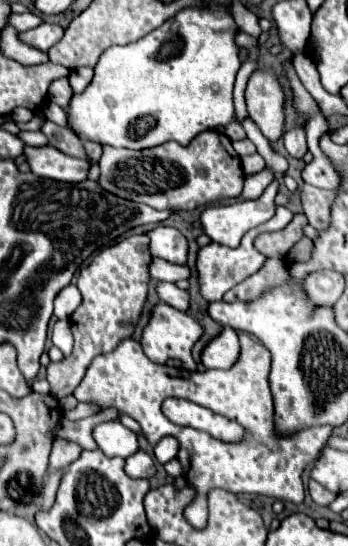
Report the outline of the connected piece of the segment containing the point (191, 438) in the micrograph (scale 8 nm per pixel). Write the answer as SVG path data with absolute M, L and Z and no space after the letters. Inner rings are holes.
M240 333L240 355L238 361L222 371L222 369L206 369L206 371L186 371L180 367L168 367L168 365L158 365L148 361L148 357L144 357L140 343L134 339L122 339L114 351L106 353L106 355L98 355L84 379L80 381L80 385L74 391L74 397L78 401L94 401L102 407L116 407L118 411L130 415L132 419L136 419L140 423L140 429L144 433L144 437L148 439L150 445L156 445L160 439L164 437L174 437L180 443L178 455L176 459L182 465L184 477L186 481L196 489L196 497L192 499L192 503L184 509L184 517L194 525L194 527L204 527L208 520L208 493L212 489L226 489L232 493L256 493L256 495L266 495L276 500L300 504L304 500L304 486L302 481L302 471L318 457L318 453L322 451L322 447L326 445L332 427L324 425L324 427L312 427L308 431L300 431L292 437L284 437L278 441L276 447L276 439L274 439L274 409L272 409L272 395L270 395L270 387L268 387L268 373L270 373L270 353L268 349L256 341L252 335L248 333ZM168 397L180 397L180 399L188 399L196 405L202 405L218 415L224 415L232 421L238 421L240 425L244 425L244 429L248 429L248 439L244 443L224 443L218 441L214 437L210 437L208 433L190 429L190 427L180 427L174 425L172 421L168 421L168 417L162 413L162 401Z

